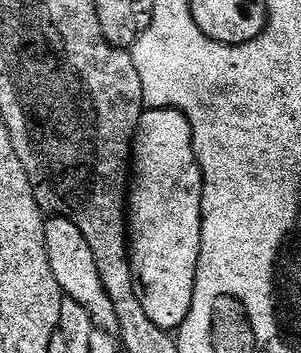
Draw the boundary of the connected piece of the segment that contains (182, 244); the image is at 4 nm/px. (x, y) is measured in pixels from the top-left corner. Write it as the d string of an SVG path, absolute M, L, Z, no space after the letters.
M146 109L134 133L132 176L128 182L128 244L130 266L140 290L144 312L156 327L177 330L192 307L196 267L202 242L202 169L194 150L192 127L175 109Z

